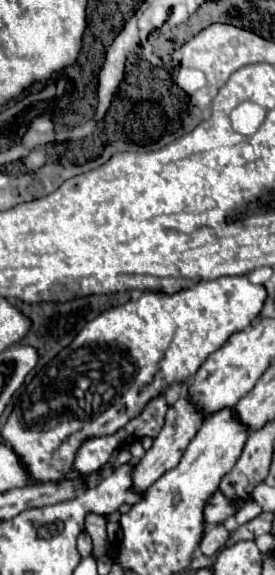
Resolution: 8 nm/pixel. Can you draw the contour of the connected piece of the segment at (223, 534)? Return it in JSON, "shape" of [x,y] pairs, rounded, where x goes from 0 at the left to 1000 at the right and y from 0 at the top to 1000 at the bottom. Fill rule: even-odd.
{"shape":[[[793,911],[793,915],[764,915],[749,918],[742,925],[742,936],[735,936],[735,946],[727,946],[727,960],[749,963],[749,967],[771,967],[785,963],[829,939],[836,925],[815,918],[815,911]]]}

